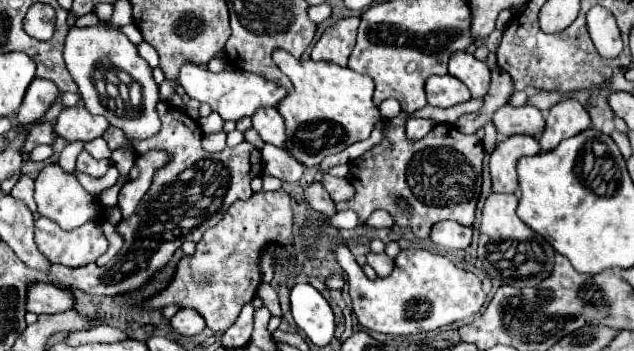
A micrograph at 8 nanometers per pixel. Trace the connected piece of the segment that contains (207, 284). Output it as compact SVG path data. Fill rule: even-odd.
M278 189L265 193L254 193L248 201L236 201L224 219L208 229L198 243L192 257L184 257L178 263L174 281L166 291L148 301L148 307L194 307L212 331L224 333L238 319L240 307L250 303L260 277L260 255L268 241L278 241L282 245L292 243L293 211L290 196Z

